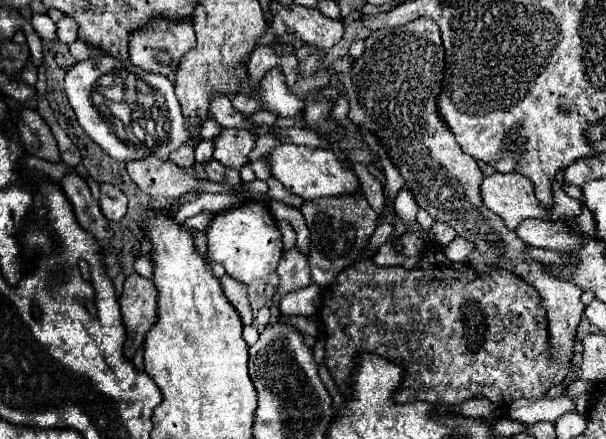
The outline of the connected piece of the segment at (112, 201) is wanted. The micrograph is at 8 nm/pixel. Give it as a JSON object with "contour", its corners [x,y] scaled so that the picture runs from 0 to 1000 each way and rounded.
{"contour":[[[165,421],[165,481],[178,503],[198,503],[208,490],[208,444],[185,421]]]}

